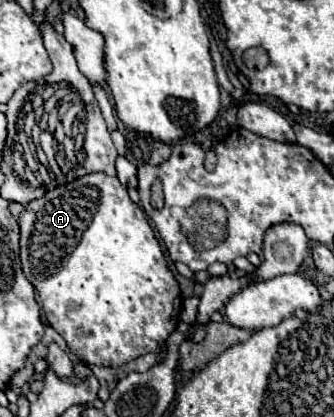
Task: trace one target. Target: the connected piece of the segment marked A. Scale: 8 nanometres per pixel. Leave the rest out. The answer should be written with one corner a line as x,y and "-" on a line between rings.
88,173
66,185
60,185
60,187
48,191
44,197
30,201
26,205
26,211
22,213
22,221
18,219
18,225
20,225
20,259
22,259
24,275
30,279
30,283
34,285
34,289
38,293
38,301
40,301
46,321
62,335
62,339
66,341
66,345
78,359
92,363
92,365
118,367
144,353
158,351
166,343
170,333
178,327
180,311
182,311
182,297
180,297
178,281
174,279
174,275
168,267
164,251
154,235
154,229
150,227
150,223
144,215
144,211
128,197
128,191
124,189
124,185
120,185
118,177
108,177
106,173

